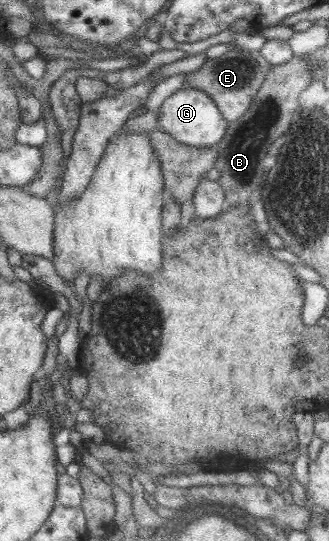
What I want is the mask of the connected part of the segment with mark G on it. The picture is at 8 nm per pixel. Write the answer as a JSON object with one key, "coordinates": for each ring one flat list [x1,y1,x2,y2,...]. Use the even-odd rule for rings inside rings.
{"coordinates":[[181,87,162,101,156,113,156,123,160,125,162,132,168,133,179,143,189,147,210,147,221,139,228,121,223,119,217,106,205,92,192,87]]}

